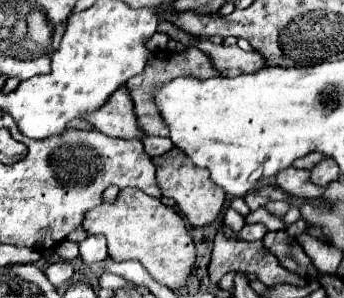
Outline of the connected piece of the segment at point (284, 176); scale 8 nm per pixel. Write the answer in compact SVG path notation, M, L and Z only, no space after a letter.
M297 168L281 170L275 176L275 184L295 198L315 200L315 198L321 198L325 192L325 188L319 188L309 180L309 170L297 170Z

